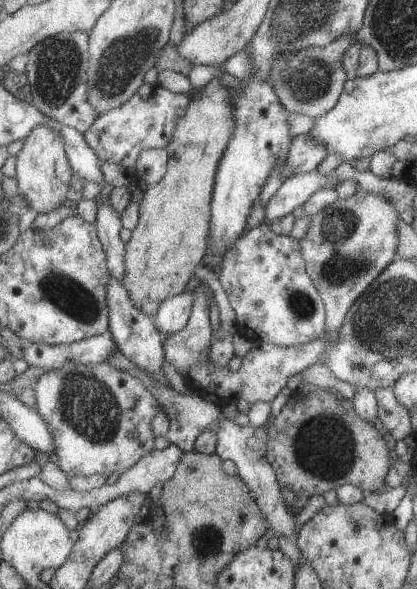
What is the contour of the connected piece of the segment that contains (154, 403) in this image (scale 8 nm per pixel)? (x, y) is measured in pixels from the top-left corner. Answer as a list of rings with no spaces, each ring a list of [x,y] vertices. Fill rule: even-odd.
[[[66,360],[60,368],[48,368],[40,374],[32,391],[35,411],[48,425],[53,436],[54,453],[58,457],[57,467],[68,477],[73,474],[88,476],[99,473],[106,478],[114,471],[120,474],[153,450],[154,437],[150,421],[156,411],[161,411],[159,402],[143,387],[138,378],[107,362],[83,365]]]

